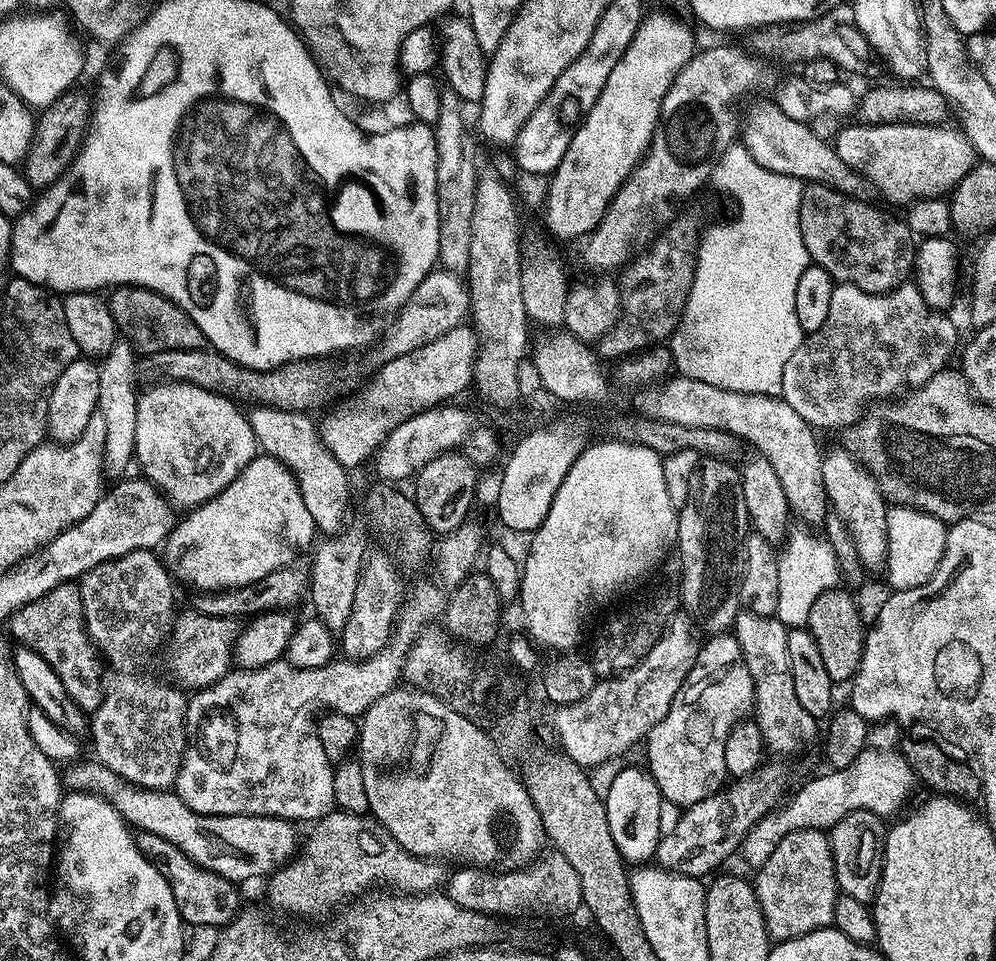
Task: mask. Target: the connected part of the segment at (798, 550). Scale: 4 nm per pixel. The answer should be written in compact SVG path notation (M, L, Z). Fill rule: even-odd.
M793 531L787 537L788 546L778 556L778 606L776 619L788 628L802 628L807 625L810 606L814 606L814 598L826 590L837 587L842 577L834 562L834 550L830 550L827 540L819 535L811 536L811 531Z

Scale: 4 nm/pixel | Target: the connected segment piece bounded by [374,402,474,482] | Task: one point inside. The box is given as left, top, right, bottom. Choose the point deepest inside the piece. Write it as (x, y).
(429, 434)

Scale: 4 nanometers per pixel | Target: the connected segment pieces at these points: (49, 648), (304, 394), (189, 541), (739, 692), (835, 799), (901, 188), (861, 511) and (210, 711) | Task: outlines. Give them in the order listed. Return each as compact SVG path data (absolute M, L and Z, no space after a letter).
M72 582L59 584L37 600L16 609L10 617L11 624L11 639L17 645L34 650L39 656L46 658L54 674L62 678L62 686L66 686L70 698L74 698L74 702L78 702L80 709L86 714L95 712L104 701L106 684L100 681L102 656L88 634L79 587Z
M433 270L428 273L427 278L416 289L411 299L405 301L399 308L399 311L391 317L390 323L381 331L375 341L368 344L359 353L359 355L361 354L360 360L340 360L344 358L295 360L289 364L283 364L263 372L262 370L242 366L238 362L226 358L221 352L205 346L203 348L195 348L194 350L170 350L169 352L156 352L153 356L144 356L138 364L138 376L141 381L152 380L148 382L202 386L206 390L217 392L219 396L227 396L229 400L243 402L248 406L277 408L278 410L312 414L315 413L315 408L321 408L321 410L327 409L333 402L339 402L353 395L365 383L366 378L375 376L382 366L386 366L386 362L394 362L394 358L402 358L406 354L410 354L410 350L418 350L422 346L426 346L426 342L434 342L434 338L438 338L450 330L461 327L465 323L469 312L470 293L465 281L455 272Z
M267 454L255 456L230 486L189 512L192 513L185 520L183 517L164 541L162 559L173 581L180 583L181 580L200 594L250 586L250 582L258 582L258 578L266 578L266 574L293 563L297 559L295 556L318 536L314 518L310 518L310 510L306 510L306 502L302 502L300 483L287 465Z
M712 634L700 645L700 653L696 656L696 665L684 679L684 684L678 690L666 718L658 722L648 731L647 771L651 772L658 786L661 797L672 804L677 804L680 810L691 807L704 798L709 798L725 787L729 779L724 757L724 737L737 721L745 719L754 708L754 686L750 678L750 670L746 670L742 650L738 646L735 635Z
M869 746L854 758L854 762L850 762L850 766L832 768L825 776L806 781L788 804L781 803L775 810L767 812L745 835L742 845L744 860L752 870L759 870L786 834L811 828L831 830L851 812L872 812L875 816L889 818L907 802L912 787L917 787L917 784L916 773L899 751L887 752L884 748Z
M855 123L842 129L834 139L838 158L858 173L861 181L869 180L892 204L908 206L917 200L947 197L978 163L976 147L955 127Z
M837 450L824 456L822 482L826 486L831 511L846 522L850 538L854 538L854 550L858 550L858 558L864 563L865 569L883 569L888 562L889 505L872 475L849 452Z
M416 588L413 592L411 589L392 637L378 654L366 660L353 662L336 658L325 668L296 668L281 658L261 668L230 670L209 688L193 691L184 719L188 742L176 774L176 795L190 806L190 810L211 816L277 816L289 822L315 822L333 811L336 802L332 777L334 764L326 758L322 746L318 713L327 710L356 718L374 706L382 694L397 687L410 646L431 620L439 621L443 617L445 607L445 593L431 592L428 588Z

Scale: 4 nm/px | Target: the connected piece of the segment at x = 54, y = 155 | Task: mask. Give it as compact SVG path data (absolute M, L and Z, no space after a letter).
M76 91L62 93L50 107L35 117L36 129L26 158L22 161L22 171L33 190L49 188L72 164L83 143L90 119L90 96L89 93L87 96L84 92Z

